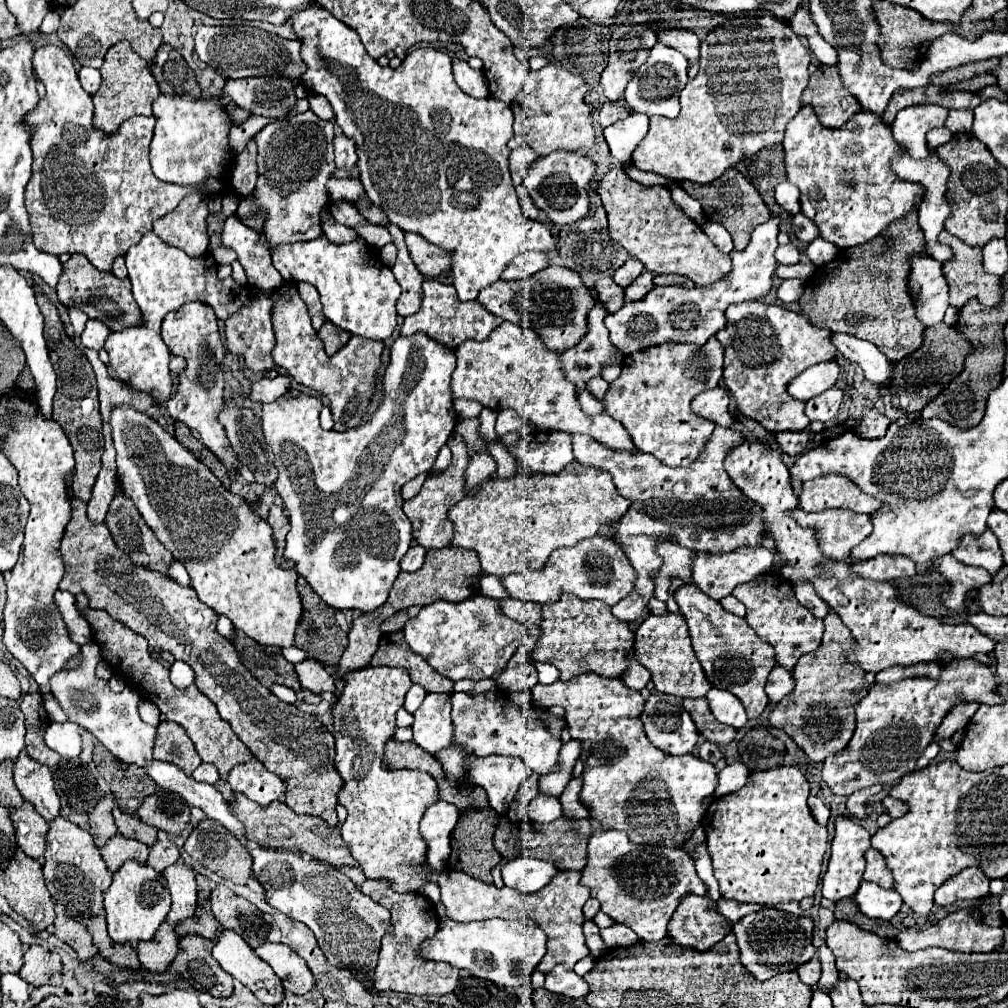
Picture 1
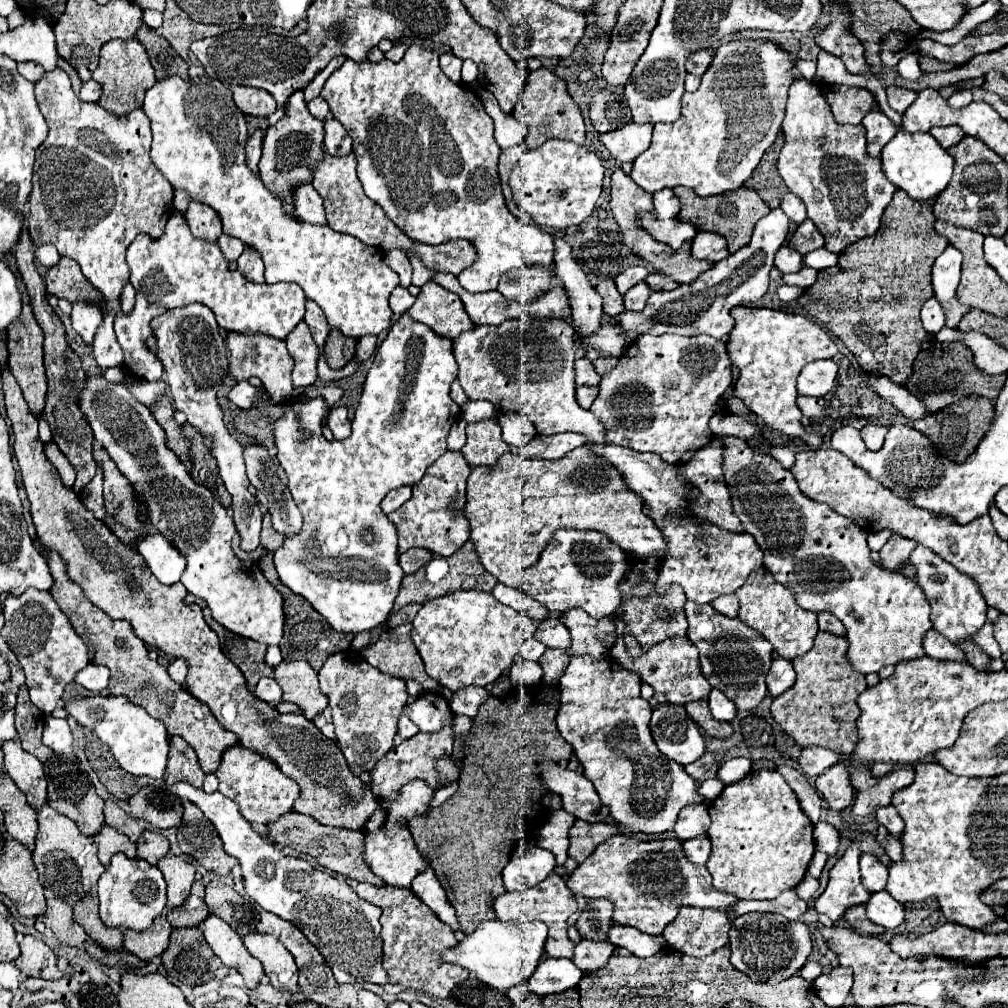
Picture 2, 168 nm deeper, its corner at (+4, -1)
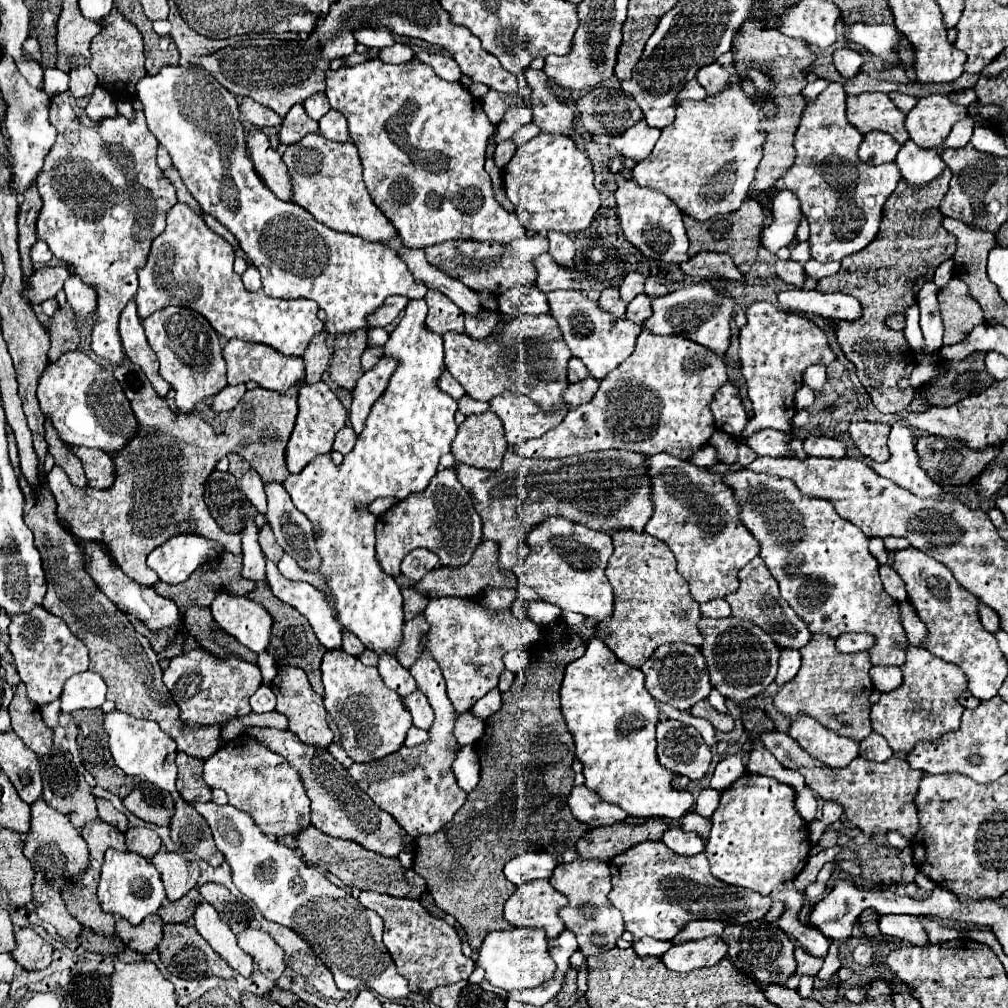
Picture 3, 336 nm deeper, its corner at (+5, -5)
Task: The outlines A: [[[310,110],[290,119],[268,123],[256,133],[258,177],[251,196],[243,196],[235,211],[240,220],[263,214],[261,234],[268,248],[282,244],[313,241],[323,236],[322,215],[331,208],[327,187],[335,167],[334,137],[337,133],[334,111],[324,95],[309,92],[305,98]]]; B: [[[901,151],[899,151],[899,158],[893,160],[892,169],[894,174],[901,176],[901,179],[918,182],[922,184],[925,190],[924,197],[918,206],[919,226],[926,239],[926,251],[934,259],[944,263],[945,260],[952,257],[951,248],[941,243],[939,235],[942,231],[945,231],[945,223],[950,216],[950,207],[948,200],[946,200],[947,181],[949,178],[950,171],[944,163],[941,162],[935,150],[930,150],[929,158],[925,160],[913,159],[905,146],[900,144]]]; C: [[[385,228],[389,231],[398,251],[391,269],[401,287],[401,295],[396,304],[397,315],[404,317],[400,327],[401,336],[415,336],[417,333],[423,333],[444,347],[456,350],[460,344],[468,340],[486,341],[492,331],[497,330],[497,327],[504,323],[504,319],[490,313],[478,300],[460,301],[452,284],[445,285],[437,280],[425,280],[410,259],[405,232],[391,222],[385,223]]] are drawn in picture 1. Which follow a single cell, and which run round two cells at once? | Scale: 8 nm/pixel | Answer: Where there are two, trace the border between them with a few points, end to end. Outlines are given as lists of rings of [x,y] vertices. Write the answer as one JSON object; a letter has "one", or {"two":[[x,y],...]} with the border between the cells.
{"A":{"two":[[310,110],[320,118],[334,122]]},"B":"one","C":{"two":[[424,279],[421,284],[422,296],[419,308],[412,314],[404,317]]}}

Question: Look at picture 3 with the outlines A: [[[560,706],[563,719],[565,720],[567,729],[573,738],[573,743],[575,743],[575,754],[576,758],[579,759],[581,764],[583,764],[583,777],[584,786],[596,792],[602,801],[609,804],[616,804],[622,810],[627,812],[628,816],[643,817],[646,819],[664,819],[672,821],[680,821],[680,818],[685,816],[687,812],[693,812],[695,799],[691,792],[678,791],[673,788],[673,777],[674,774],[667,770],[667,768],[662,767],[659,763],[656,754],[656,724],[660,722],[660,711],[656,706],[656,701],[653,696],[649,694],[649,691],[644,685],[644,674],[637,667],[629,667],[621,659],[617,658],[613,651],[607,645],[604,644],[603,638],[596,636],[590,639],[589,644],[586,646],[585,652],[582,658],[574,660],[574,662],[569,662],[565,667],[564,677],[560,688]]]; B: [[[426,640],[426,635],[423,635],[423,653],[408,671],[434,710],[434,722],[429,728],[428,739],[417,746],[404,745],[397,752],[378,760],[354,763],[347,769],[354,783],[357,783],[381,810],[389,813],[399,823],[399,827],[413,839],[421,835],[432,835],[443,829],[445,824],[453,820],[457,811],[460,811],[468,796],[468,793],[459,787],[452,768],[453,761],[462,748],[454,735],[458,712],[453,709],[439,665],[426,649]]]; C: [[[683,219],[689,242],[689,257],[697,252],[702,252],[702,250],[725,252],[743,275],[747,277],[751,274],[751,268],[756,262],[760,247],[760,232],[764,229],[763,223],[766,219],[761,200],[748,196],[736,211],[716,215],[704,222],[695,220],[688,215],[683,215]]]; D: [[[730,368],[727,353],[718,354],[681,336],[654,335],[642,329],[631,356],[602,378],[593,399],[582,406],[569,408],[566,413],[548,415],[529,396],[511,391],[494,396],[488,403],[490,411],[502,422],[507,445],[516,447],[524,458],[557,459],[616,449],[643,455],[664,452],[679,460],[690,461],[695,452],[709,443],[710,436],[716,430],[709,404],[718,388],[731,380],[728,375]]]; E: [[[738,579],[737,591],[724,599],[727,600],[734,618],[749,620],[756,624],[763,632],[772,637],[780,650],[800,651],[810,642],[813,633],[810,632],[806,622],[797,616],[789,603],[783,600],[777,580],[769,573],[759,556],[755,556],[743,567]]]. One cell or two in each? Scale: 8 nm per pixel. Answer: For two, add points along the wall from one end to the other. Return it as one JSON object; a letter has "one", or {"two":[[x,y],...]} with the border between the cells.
{"A":"one","B":"one","C":"one","D":{"two":[[566,413],[555,426],[539,437],[533,437],[515,446]]},"E":"one"}

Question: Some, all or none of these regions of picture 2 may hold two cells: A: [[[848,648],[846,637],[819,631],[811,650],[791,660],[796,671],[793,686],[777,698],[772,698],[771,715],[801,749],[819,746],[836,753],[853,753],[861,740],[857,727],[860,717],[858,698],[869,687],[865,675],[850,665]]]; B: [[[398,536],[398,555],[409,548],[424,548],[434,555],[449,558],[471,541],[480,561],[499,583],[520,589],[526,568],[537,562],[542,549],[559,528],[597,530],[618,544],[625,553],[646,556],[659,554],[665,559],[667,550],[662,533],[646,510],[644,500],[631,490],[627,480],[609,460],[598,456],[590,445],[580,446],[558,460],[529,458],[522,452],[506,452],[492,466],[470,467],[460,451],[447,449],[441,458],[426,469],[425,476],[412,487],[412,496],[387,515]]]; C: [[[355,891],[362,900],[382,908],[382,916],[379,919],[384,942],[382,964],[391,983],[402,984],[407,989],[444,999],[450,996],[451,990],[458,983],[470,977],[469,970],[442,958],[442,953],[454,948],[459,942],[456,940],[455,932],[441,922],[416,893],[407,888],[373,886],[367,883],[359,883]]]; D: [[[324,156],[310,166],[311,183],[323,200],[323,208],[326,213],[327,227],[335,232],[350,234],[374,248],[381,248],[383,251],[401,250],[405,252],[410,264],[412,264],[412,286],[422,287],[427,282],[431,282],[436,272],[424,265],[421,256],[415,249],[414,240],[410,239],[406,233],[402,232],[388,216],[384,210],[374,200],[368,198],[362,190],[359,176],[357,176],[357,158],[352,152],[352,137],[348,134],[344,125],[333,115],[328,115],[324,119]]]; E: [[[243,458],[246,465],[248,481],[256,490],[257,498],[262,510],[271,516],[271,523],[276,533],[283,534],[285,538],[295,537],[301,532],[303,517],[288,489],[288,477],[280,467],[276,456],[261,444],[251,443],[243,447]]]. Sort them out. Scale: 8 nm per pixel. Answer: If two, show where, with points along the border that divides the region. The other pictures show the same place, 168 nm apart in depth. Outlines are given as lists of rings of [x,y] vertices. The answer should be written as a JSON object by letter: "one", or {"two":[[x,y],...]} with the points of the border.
{"A":"one","B":{"two":[[471,467],[466,480],[464,506],[464,515],[469,521],[470,526],[469,540]]},"C":"one","D":{"two":[[351,151],[346,155],[332,155],[326,152]]},"E":"one"}

